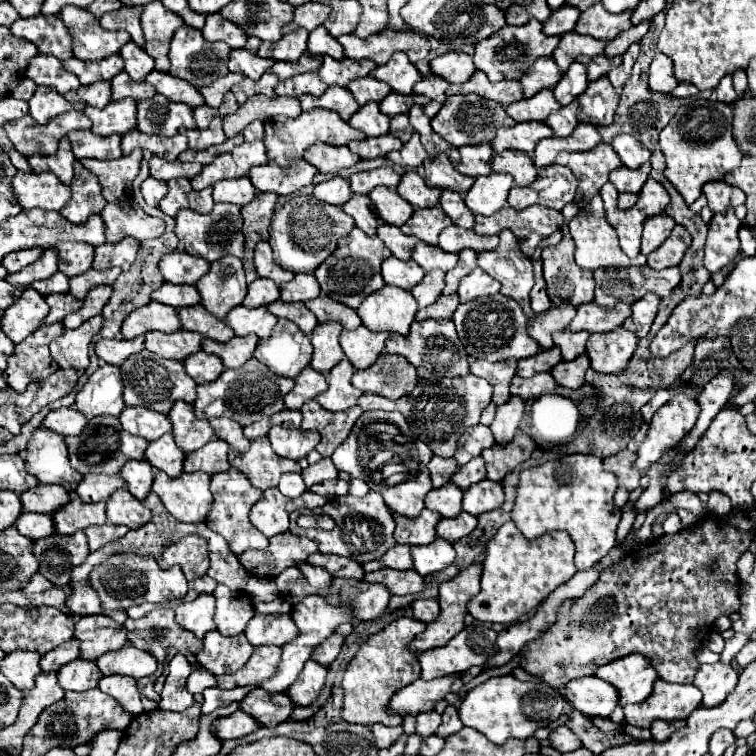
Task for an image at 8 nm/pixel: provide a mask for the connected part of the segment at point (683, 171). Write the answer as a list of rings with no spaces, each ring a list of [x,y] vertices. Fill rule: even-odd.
[[[699,98],[691,104],[683,104],[661,130],[661,150],[667,162],[665,176],[681,192],[687,204],[693,204],[701,196],[705,182],[723,180],[727,172],[741,164],[741,154],[731,134],[731,122],[733,110],[729,104]]]

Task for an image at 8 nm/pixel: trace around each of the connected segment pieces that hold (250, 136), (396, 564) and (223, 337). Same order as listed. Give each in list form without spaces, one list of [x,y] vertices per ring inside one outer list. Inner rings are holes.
[[[255,120],[251,126],[247,126],[243,130],[245,142],[235,148],[233,160],[237,164],[237,178],[247,176],[247,172],[251,170],[251,166],[257,164],[267,164],[267,152],[265,152],[265,132],[263,132],[263,122]]]
[[[397,544],[397,546],[391,548],[381,560],[377,560],[377,562],[367,562],[363,568],[365,568],[367,572],[373,572],[373,570],[377,570],[377,568],[409,570],[409,568],[413,568],[411,546],[409,546],[409,544]]]
[[[201,304],[181,308],[179,310],[179,320],[181,320],[181,326],[185,330],[199,332],[201,336],[217,340],[217,342],[227,342],[235,336],[235,332],[225,324],[225,320],[219,320],[219,318],[211,316],[211,312],[207,312]]]

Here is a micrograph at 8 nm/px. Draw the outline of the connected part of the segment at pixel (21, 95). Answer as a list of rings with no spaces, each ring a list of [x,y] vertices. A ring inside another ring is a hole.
[[[23,78],[21,82],[19,82],[19,86],[13,90],[13,98],[19,98],[19,100],[31,100],[31,96],[33,96],[33,92],[35,92],[35,82],[33,80],[29,80],[29,78]]]

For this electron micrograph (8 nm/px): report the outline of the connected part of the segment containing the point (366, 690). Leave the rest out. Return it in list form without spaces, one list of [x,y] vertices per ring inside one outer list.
[[[399,618],[385,626],[381,632],[369,636],[367,642],[361,644],[355,658],[349,662],[347,672],[343,676],[343,720],[351,724],[375,724],[383,722],[385,726],[399,726],[403,718],[399,714],[389,712],[389,702],[395,692],[405,688],[407,684],[421,678],[421,668],[417,654],[409,648],[409,642],[415,634],[421,634],[427,624],[415,618]]]

